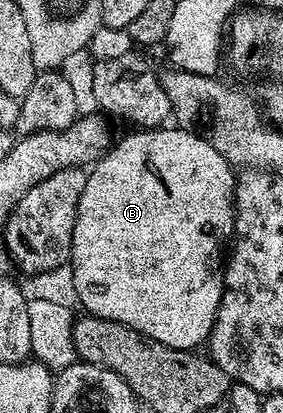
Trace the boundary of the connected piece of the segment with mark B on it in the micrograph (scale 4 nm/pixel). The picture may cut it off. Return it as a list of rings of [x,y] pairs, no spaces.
[[[177,125],[161,126],[159,129],[136,129],[133,135],[117,142],[88,171],[86,189],[82,189],[82,197],[78,201],[78,213],[74,221],[72,234],[72,287],[80,298],[83,310],[89,315],[97,315],[110,321],[118,321],[130,329],[140,331],[146,337],[158,341],[162,345],[170,345],[174,349],[191,351],[199,348],[207,340],[208,334],[218,313],[218,305],[224,292],[224,273],[222,255],[220,259],[220,242],[231,240],[236,226],[236,175],[232,164],[226,162],[222,153],[214,149],[207,139],[193,131],[184,131]]]

